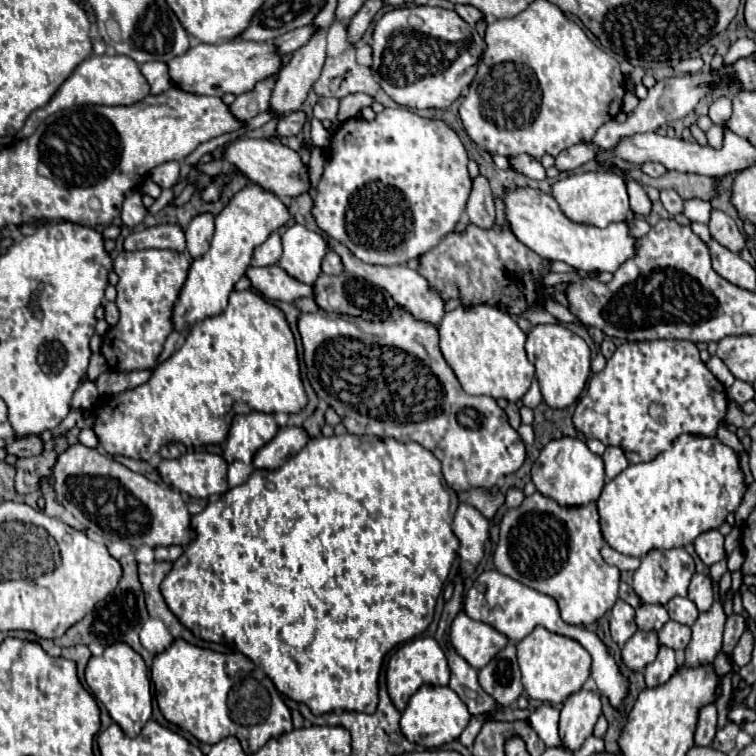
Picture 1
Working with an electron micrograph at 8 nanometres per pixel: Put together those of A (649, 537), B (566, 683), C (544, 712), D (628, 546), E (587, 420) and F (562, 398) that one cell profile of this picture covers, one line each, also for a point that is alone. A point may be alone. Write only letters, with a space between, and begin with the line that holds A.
A D
B
C
E
F

